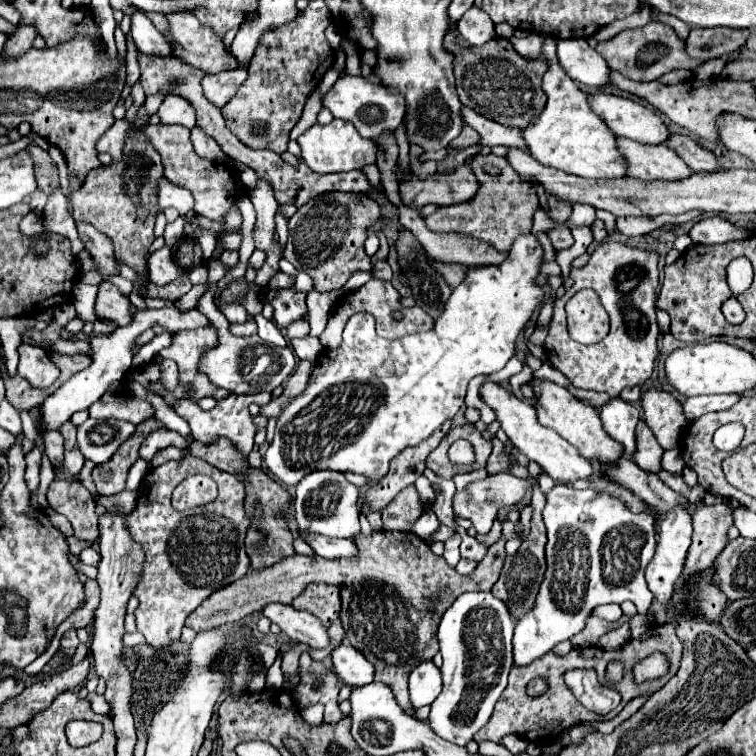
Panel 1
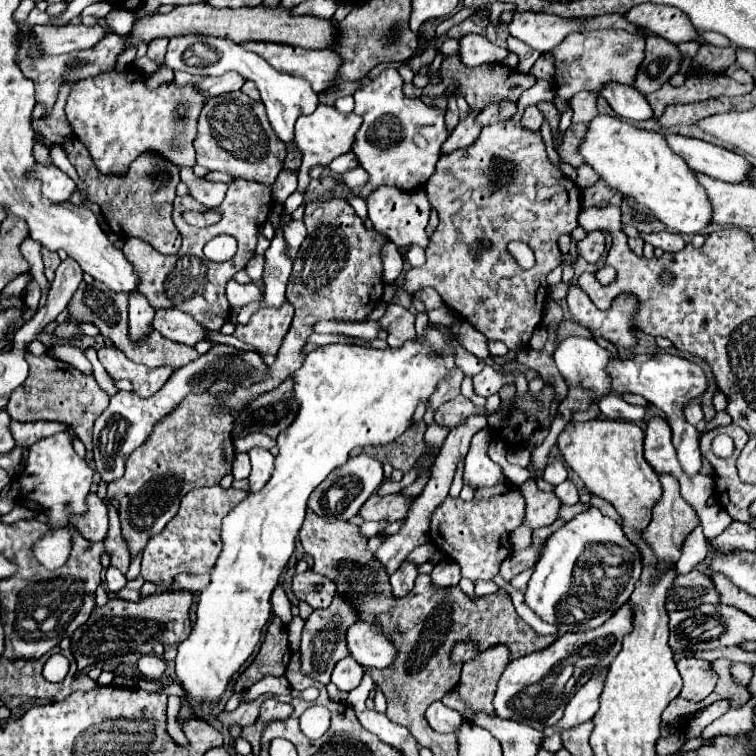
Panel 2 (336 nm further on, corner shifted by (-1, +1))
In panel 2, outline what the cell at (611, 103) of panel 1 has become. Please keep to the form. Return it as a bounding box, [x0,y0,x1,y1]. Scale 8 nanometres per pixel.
[666,135,750,183]

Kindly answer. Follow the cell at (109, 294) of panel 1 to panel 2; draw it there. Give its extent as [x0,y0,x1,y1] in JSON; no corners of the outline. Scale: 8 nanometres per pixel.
[152,309,204,347]

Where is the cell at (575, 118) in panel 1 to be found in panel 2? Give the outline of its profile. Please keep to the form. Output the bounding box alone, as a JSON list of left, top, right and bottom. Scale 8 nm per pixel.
[578,115,710,235]

